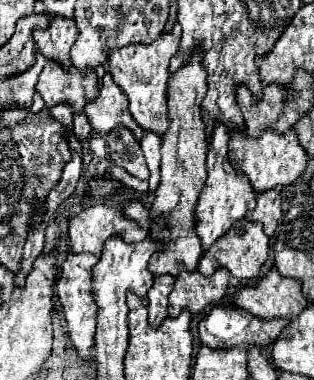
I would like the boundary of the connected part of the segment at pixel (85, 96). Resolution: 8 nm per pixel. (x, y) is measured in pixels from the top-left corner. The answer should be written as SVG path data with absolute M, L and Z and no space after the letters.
M47 60L43 72L39 74L37 90L41 92L45 106L55 106L69 102L75 110L83 112L83 106L97 96L97 74L95 72L77 72L77 68L61 68Z

